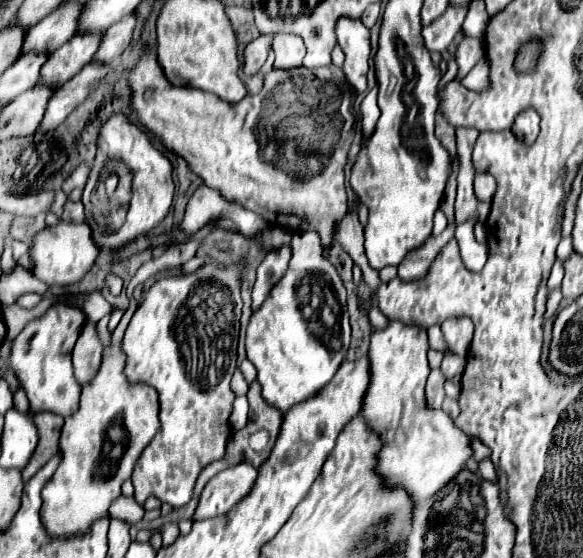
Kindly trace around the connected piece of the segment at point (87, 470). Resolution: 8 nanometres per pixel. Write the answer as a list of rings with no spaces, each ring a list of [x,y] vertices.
[[[134,298],[129,302],[119,326],[113,330],[111,348],[103,350],[99,374],[83,386],[81,406],[65,418],[61,430],[59,450],[63,452],[63,460],[41,492],[41,518],[53,536],[85,532],[95,518],[107,516],[111,502],[121,494],[121,484],[131,478],[139,454],[161,428],[157,390],[147,384],[129,384],[125,376],[125,352],[119,346],[137,309]]]

